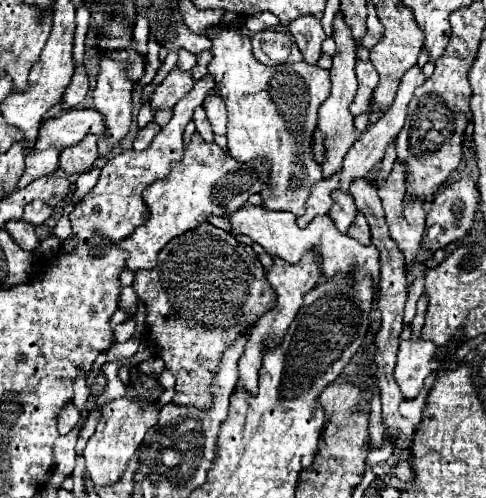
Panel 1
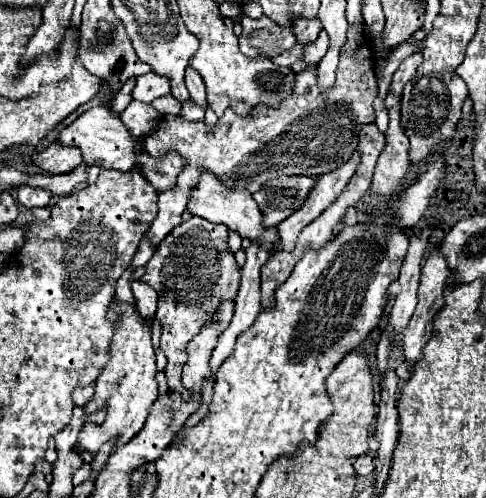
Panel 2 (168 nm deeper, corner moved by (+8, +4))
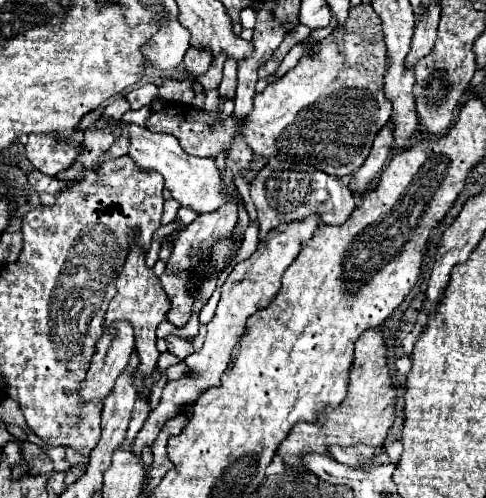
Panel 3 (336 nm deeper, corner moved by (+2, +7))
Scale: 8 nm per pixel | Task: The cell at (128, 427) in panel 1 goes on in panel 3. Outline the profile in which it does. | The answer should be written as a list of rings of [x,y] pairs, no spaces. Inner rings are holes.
[[[130,249],[130,257],[126,259],[126,265],[118,277],[116,285],[118,293],[110,301],[110,307],[104,317],[104,327],[110,323],[118,321],[128,321],[134,329],[134,339],[136,339],[136,355],[138,355],[138,367],[132,373],[132,381],[138,393],[142,393],[142,401],[150,405],[150,387],[144,385],[144,379],[152,375],[156,361],[158,361],[158,349],[156,349],[156,327],[160,321],[164,321],[164,315],[170,311],[170,301],[166,293],[160,289],[158,279],[154,277],[154,271],[144,265],[144,253],[138,253],[138,249]]]

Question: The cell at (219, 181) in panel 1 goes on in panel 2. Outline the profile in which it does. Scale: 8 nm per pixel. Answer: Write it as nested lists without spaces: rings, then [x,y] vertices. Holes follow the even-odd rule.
[[[348,26],[348,40],[340,50],[340,64],[336,72],[336,84],[328,90],[318,86],[316,66],[296,74],[292,94],[278,106],[260,104],[252,116],[236,116],[232,108],[218,118],[214,130],[208,130],[204,122],[190,122],[182,116],[162,116],[156,132],[144,138],[144,146],[152,158],[164,156],[172,146],[182,156],[185,166],[178,178],[178,186],[158,194],[158,214],[146,236],[152,244],[164,240],[164,236],[182,222],[182,212],[190,200],[190,192],[196,186],[200,172],[214,172],[228,188],[240,188],[250,194],[258,192],[272,176],[322,176],[336,170],[344,160],[350,160],[358,148],[360,126],[374,122],[372,102],[378,94],[374,74],[372,40],[366,32]],[[224,172],[238,172],[238,180],[228,178]]]

